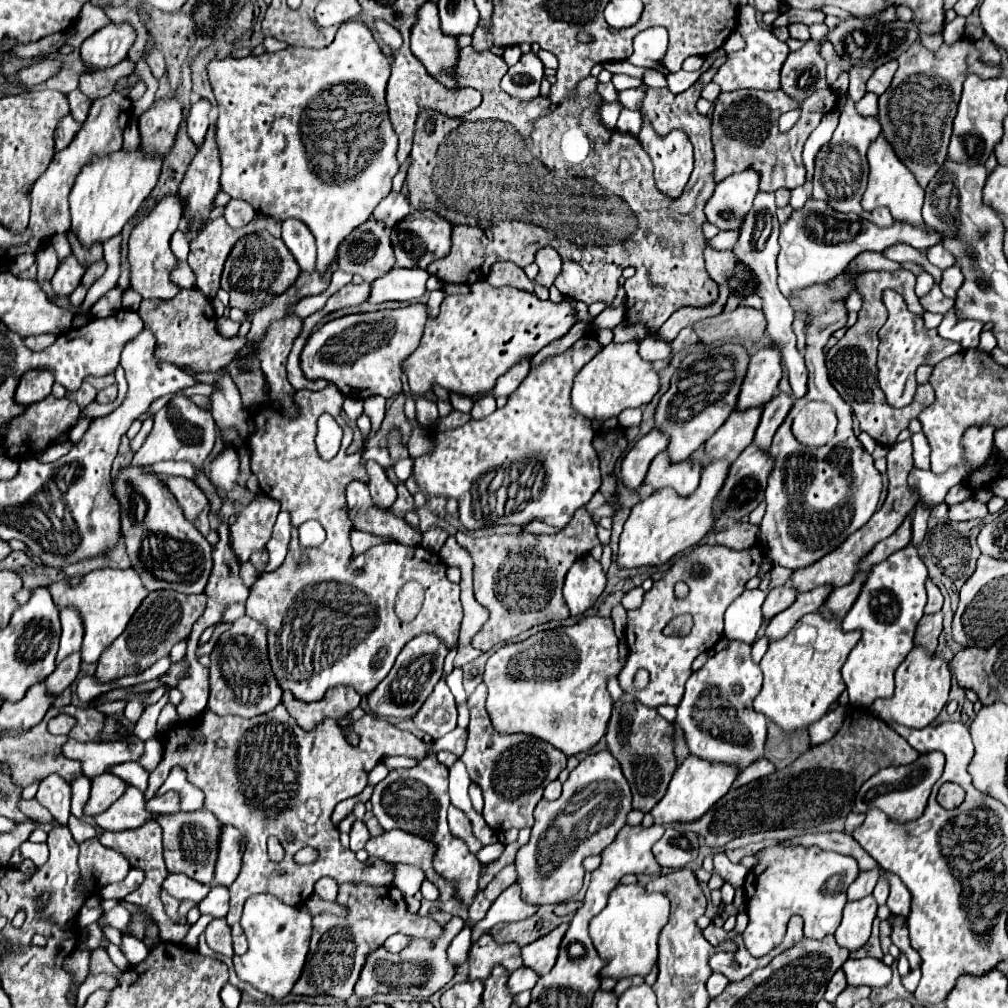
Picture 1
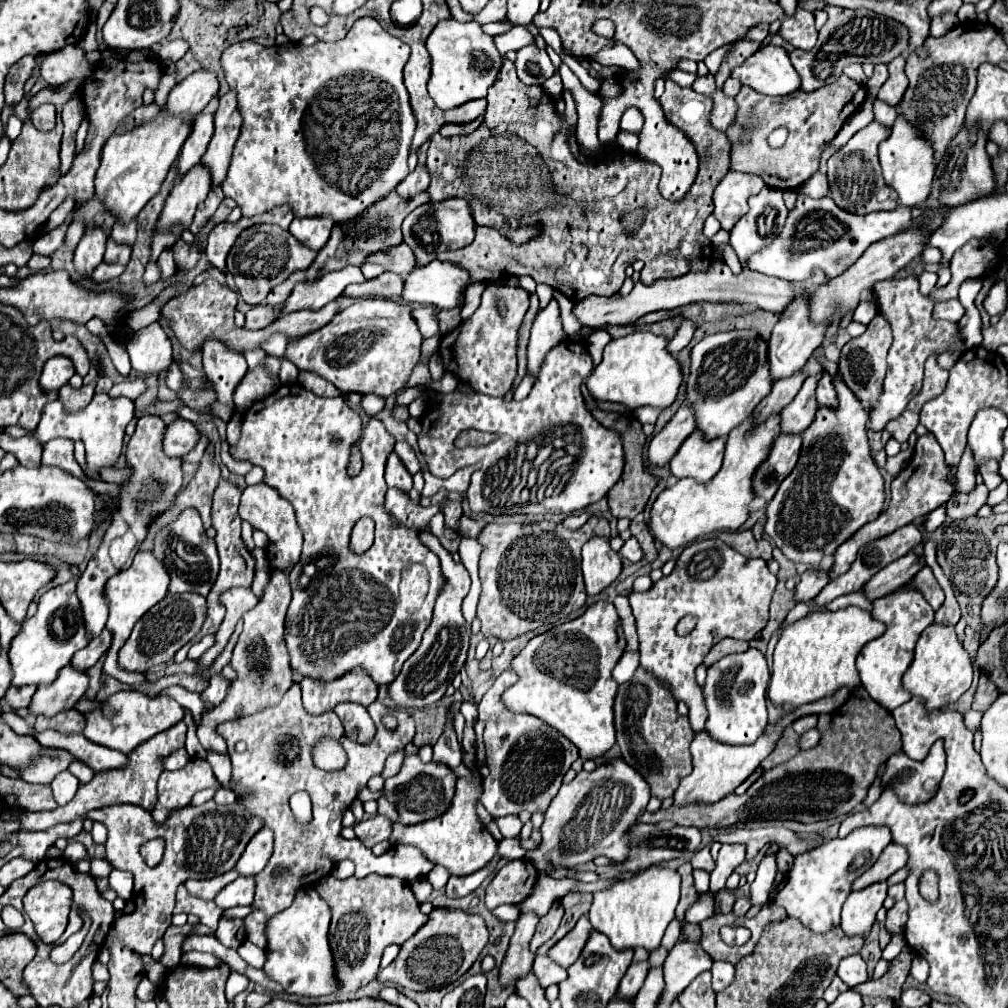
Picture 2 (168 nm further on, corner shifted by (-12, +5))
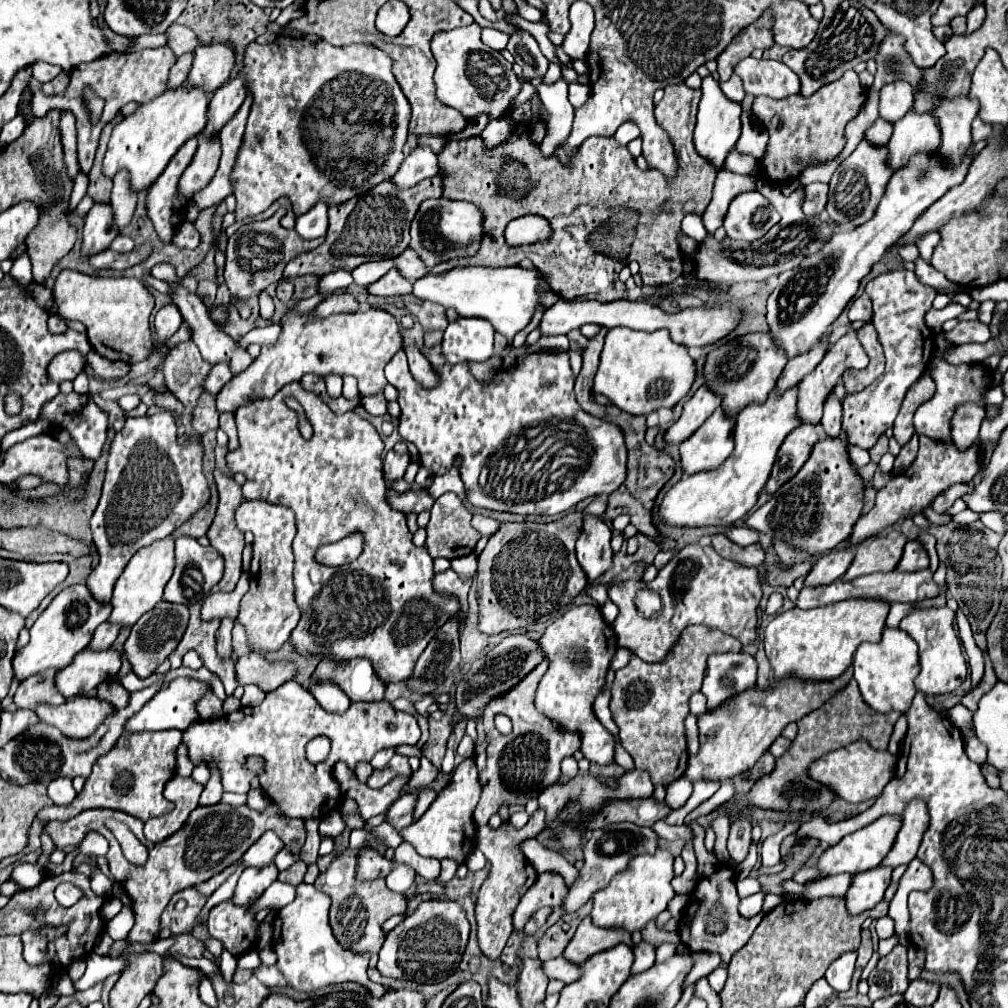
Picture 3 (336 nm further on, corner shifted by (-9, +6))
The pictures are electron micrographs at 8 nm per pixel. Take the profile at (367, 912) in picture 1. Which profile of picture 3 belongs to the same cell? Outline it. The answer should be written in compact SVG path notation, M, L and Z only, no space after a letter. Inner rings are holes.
M349 849L343 851L341 857L335 859L325 873L319 873L319 877L315 881L315 887L331 897L331 901L333 901L331 903L331 929L333 929L333 935L335 935L335 939L339 941L339 945L343 949L353 951L353 953L379 953L379 949L383 947L383 943L387 939L387 933L383 931L383 923L389 917L393 917L397 913L403 913L407 909L407 897L405 897L405 893L391 891L385 885L385 879L375 879L373 883L355 881L355 855Z

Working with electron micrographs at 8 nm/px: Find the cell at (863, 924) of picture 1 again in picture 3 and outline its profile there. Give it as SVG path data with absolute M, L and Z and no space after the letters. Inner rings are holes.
M875 867L867 873L859 873L853 877L851 889L845 895L847 913L861 915L863 911L873 909L881 899L891 881L891 867Z

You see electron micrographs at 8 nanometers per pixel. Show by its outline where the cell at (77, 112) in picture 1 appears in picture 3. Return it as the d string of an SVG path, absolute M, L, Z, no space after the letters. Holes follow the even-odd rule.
M27 251L13 261L11 275L17 279L19 285L27 285L27 283L33 281L33 277L31 277L31 259L29 259L29 253Z

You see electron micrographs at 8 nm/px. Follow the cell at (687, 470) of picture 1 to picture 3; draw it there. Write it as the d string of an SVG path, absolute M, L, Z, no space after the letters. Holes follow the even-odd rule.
M717 409L689 439L679 445L681 467L685 475L701 473L719 467L733 449L733 419Z

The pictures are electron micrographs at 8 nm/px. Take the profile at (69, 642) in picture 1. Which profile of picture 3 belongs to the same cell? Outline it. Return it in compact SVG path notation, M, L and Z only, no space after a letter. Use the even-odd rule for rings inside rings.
M161 411L157 415L145 415L145 417L129 417L123 431L119 431L111 443L109 449L109 461L107 461L107 475L103 483L103 495L99 499L99 505L91 519L91 531L93 531L93 543L99 551L99 563L87 577L87 589L99 603L109 603L113 585L127 567L129 559L141 549L151 545L157 539L167 537L175 527L179 527L199 505L207 503L209 499L209 487L201 471L201 457L203 449L201 445L179 445L177 443L177 427L175 417L169 411Z

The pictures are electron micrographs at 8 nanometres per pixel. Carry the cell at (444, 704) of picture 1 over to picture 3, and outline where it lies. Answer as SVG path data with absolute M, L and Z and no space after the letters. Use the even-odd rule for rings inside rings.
M474 553L468 556L451 560L451 568L463 579L474 579L477 571L477 556Z

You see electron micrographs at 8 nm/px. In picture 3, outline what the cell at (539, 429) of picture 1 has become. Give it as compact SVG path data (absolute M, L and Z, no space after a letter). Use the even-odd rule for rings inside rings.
M421 347L421 353L423 353L423 355L425 355L425 357L427 357L427 359L429 359L429 361L431 361L431 365L433 365L433 369L435 369L435 371L437 371L437 373L439 373L439 375L441 375L441 383L439 383L439 387L433 387L433 389L423 389L423 387L421 387L421 385L419 385L419 383L417 383L417 381L415 381L415 379L413 379L413 377L411 377L411 373L409 373L409 367L407 367L407 357L405 357L405 351L399 351L399 353L395 353L395 357L393 357L393 359L391 359L391 361L389 361L389 363L387 363L387 367L385 367L385 377L387 377L387 381L389 381L389 383L391 383L391 385L395 385L395 387L397 387L397 389L399 389L399 405L401 405L401 419L399 419L399 435L401 435L401 437L403 437L403 439L405 439L405 441L409 441L409 443L413 443L413 445L415 445L415 447L417 447L417 449L419 449L419 461L421 461L421 467L425 467L425 469L427 469L427 471L431 471L431 473L433 473L433 475L443 475L443 473L447 473L447 471L449 471L449 469L451 469L451 465L453 465L453 461L455 461L455 457L463 457L463 463L461 463L461 477L463 477L463 483L465 483L465 493L467 493L467 499L469 499L469 503L471 503L471 505L473 505L473 507L483 507L483 509L491 509L491 511L509 511L509 513L519 513L519 515L531 515L531 513L535 513L535 515L557 515L557 513L563 513L563 511L569 511L569 509L571 509L571 507L573 507L573 505L577 505L577 503L579 503L579 501L583 501L583 499L587 499L587 497L597 497L597 495L601 495L601 493L607 493L607 495L609 495L609 493L613 493L613 491L615 491L615 489L617 489L617 487L619 487L619 485L621 485L621 483L623 483L623 481L625 481L625 465L627 465L627 447L625 447L625 437L623 437L623 431L621 431L621 427L617 427L617 425L613 425L613 423L607 423L607 421L601 421L601 419L597 419L597 417L593 417L593 415L589 415L589 413L585 413L585 411L583 411L583 409L581 409L581 407L579 407L579 403L577 403L577 401L575 401L575 395L573 395L573 383L575 383L575 377L573 377L573 371L571 371L571 363L569 363L569 353L559 353L559 351L537 351L537 353L529 353L529 355L527 355L527 359L525 359L525 365L523 365L523 367L515 367L515 369L513 369L513 371L509 371L509 369L499 369L499 373L497 373L497 375L495 375L495 379L493 379L493 381L491 381L491 383L489 383L489 385L485 385L485 387L483 387L483 385L481 385L481 383L479 383L479 381L477 381L477 379L475 379L475 377L473 377L473 375L471 375L471 373L469 373L469 367L467 367L467 363L457 363L457 365L447 365L447 361L445 361L445 357L443 357L443 355L441 355L441 349L439 349L439 347L433 347L433 349L425 349L425 347ZM551 453L553 453L553 457L551 457ZM545 457L547 457L547 459L549 459L549 467L541 467L541 465L543 465L543 463L545 463L545 461L547 461L547 459L545 459ZM539 467L541 467L541 469L543 469L543 471L545 471L545 473L533 473L533 469L539 469ZM541 475L545 475L545 477L541 477ZM541 479L543 479L543 481L541 481Z

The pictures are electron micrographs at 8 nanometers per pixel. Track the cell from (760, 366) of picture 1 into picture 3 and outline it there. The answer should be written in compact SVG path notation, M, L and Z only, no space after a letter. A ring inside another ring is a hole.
M919 153L919 157L911 159L911 165L905 165L893 173L887 193L883 195L873 219L855 227L853 231L835 233L823 251L815 253L813 257L805 257L797 269L779 275L779 283L767 301L767 325L777 349L781 349L787 359L803 355L819 343L827 327L853 299L859 289L859 281L871 271L871 265L877 263L883 253L913 227L915 219L929 205L965 179L971 157L973 155L969 153L967 161L963 161L955 173L947 173L947 169L939 169L937 153L931 157L927 157L927 153Z

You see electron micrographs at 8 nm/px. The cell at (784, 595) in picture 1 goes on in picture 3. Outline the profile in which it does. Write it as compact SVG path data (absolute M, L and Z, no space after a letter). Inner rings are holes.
M841 549L841 551L825 553L811 567L809 575L805 577L805 585L807 587L819 587L819 585L827 585L831 581L837 581L847 571L851 561L853 561L853 549Z

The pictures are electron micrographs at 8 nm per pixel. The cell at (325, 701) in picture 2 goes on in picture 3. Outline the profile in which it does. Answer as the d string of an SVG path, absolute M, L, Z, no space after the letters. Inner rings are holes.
M323 659L317 669L311 675L311 683L335 683L351 701L381 701L385 693L385 683L379 681L377 673L373 671L371 663L367 659L355 659L355 661L327 661Z

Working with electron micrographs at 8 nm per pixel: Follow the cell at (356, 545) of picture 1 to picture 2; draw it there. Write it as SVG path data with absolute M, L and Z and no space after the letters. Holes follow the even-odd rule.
M420 532L420 538L440 558L444 586L436 598L434 618L422 638L420 648L406 660L406 664L402 666L402 672L390 684L390 698L400 708L408 708L408 710L426 708L426 706L432 706L434 702L438 702L444 696L446 688L452 684L458 670L462 670L462 666L468 662L468 632L466 632L466 620L462 616L460 606L462 606L464 596L470 590L470 576L462 564L452 560L450 552L440 546L440 542L434 534Z

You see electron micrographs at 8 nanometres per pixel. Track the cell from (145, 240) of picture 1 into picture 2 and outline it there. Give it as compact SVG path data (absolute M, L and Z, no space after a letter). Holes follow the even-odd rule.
M204 164L194 166L190 172L186 172L182 178L174 182L174 188L166 200L156 228L168 230L174 222L180 222L184 228L188 228L196 212L196 206L206 200L210 188L212 182L208 168Z

